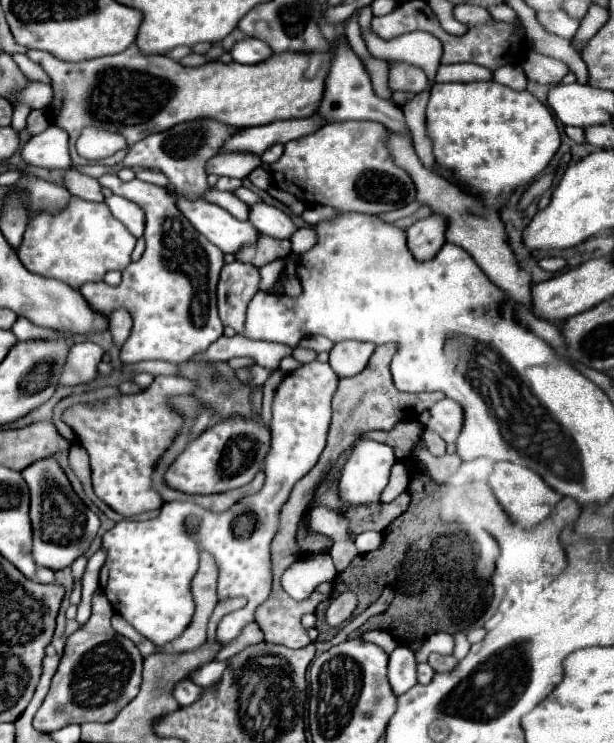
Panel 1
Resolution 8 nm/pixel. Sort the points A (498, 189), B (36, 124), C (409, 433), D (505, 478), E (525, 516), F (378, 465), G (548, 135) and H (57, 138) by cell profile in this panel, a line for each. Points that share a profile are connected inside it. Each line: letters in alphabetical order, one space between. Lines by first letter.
A G
B
C
D E
F
H

